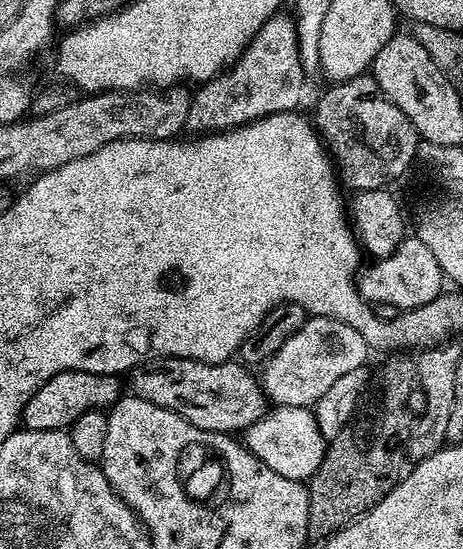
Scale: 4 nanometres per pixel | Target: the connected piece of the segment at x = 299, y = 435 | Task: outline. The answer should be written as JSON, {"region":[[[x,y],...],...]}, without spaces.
{"region":[[[298,405],[273,406],[254,425],[246,428],[242,442],[270,469],[282,473],[282,477],[290,477],[308,481],[322,464],[326,448],[326,436],[320,430],[315,410],[311,406]]]}

